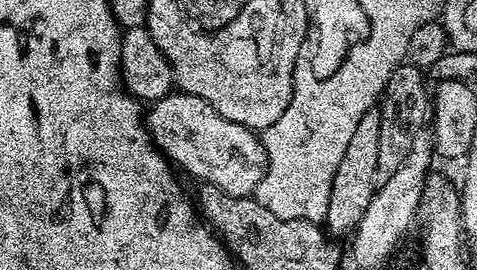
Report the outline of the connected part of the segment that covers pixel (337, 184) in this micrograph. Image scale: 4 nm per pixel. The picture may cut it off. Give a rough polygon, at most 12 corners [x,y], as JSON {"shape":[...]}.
{"shape":[[365,113],[333,174],[325,221],[354,233],[380,183],[381,115]]}

